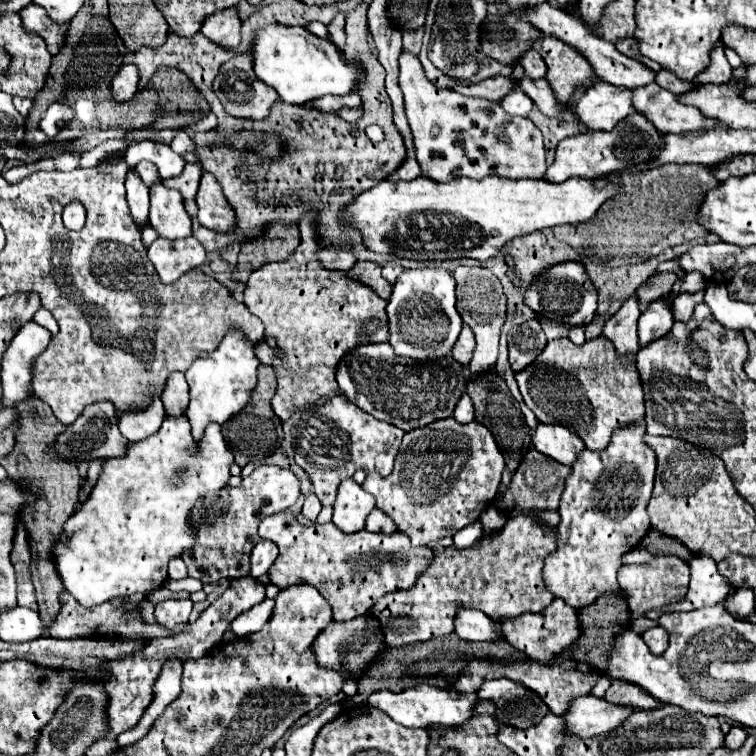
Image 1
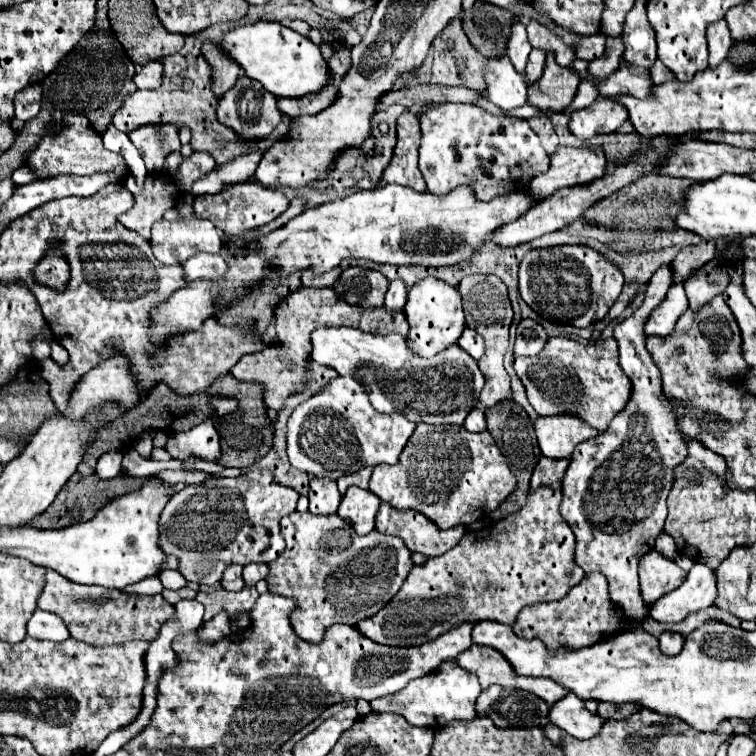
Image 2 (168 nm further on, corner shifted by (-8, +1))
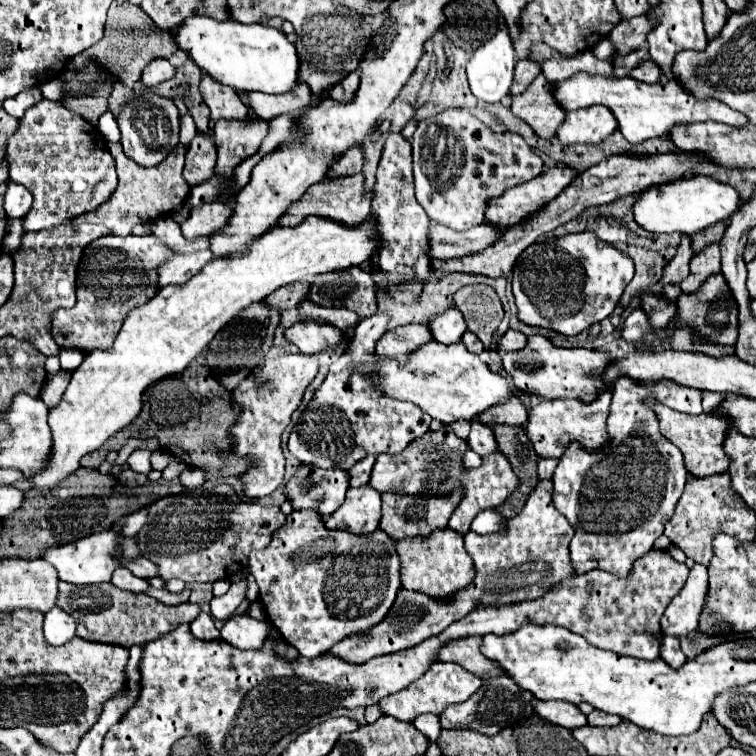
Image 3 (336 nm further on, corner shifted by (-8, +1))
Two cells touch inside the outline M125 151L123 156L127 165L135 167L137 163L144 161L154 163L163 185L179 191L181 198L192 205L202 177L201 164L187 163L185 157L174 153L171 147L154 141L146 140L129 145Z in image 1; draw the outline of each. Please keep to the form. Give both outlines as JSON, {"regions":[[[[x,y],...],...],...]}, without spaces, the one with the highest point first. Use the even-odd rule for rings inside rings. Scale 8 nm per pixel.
{"regions":[[[[146,140],[129,145],[125,151],[123,156],[127,165],[135,167],[137,163],[144,161],[154,163],[162,180],[177,177],[187,164],[184,156],[174,153],[171,147],[164,143]]],[[[188,162],[180,175],[163,180],[163,185],[169,189],[176,189],[176,191],[179,191],[181,198],[184,198],[186,203],[192,205],[192,201],[194,201],[198,192],[202,172],[203,168],[201,164]]]]}

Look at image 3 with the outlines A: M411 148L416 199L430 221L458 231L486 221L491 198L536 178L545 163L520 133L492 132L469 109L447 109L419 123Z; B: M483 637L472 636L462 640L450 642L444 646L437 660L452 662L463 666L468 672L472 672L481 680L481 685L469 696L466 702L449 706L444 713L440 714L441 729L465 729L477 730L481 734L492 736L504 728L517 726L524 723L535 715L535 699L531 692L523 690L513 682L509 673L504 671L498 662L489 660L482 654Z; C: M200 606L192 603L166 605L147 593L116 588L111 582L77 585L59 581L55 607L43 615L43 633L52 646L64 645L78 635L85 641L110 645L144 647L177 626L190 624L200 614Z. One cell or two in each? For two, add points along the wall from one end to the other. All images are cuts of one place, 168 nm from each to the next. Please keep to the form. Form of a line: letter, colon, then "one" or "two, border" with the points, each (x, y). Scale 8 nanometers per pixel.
A: one
B: two, border (509, 678), (499, 676), (481, 681)
C: two, border (55, 607), (60, 607), (73, 617), (76, 622), (75, 632), (77, 634)

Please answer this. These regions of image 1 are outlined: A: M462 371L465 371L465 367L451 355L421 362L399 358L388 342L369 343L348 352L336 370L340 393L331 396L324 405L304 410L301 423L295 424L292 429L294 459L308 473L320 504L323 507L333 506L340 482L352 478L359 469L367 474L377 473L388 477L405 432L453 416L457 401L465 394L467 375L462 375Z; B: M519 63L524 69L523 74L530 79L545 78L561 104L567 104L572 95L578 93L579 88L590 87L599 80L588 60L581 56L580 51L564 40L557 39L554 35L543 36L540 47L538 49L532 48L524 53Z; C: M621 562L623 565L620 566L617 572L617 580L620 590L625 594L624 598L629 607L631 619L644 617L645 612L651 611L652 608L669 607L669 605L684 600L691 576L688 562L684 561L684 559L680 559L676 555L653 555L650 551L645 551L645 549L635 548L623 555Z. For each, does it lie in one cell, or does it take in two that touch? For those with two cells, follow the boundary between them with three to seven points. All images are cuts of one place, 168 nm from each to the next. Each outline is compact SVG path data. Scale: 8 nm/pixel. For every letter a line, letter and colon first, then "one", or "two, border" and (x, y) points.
A: two, border (340, 393), (361, 409), (380, 420), (395, 424), (405, 431)
B: two, border (538, 49), (546, 67), (545, 77)
C: two, border (653, 555), (644, 562), (623, 564)

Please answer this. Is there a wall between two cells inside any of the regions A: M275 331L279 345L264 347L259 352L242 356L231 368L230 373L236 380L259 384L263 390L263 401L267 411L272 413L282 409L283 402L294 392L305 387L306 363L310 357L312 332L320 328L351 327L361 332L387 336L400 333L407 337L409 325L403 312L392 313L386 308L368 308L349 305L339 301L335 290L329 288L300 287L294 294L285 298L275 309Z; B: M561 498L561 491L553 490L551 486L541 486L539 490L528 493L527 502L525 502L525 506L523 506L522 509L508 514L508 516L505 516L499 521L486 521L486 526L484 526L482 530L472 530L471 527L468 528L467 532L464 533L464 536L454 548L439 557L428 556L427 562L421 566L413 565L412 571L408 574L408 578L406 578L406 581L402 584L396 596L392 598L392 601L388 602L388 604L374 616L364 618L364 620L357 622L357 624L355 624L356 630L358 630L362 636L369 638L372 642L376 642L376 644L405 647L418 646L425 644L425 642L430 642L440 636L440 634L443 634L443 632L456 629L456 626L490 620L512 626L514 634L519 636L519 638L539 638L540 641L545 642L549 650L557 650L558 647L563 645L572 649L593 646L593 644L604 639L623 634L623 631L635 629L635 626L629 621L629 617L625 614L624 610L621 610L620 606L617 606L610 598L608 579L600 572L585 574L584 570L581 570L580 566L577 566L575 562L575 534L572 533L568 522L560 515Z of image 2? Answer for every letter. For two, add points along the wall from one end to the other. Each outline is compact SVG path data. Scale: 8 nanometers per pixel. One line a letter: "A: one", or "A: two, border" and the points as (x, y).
A: one
B: two, border (585, 574), (563, 597), (526, 605), (516, 615), (513, 625)

